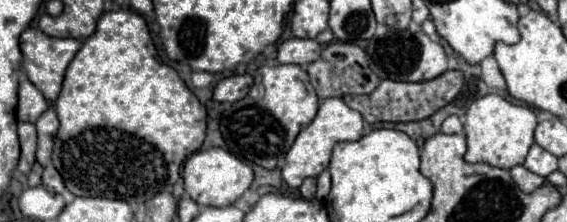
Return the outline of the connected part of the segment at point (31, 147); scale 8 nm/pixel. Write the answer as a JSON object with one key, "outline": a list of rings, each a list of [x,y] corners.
{"outline":[[[19,121],[17,123],[17,135],[21,141],[21,159],[19,159],[19,171],[29,173],[31,165],[35,163],[35,147],[37,147],[37,131],[33,123]]]}

